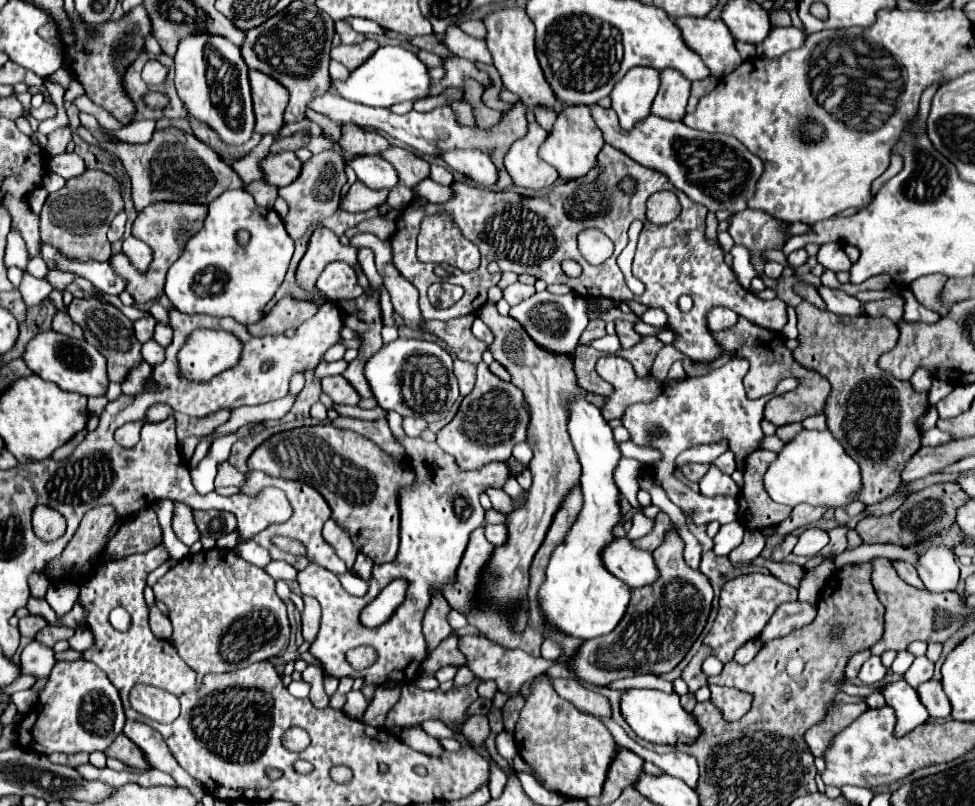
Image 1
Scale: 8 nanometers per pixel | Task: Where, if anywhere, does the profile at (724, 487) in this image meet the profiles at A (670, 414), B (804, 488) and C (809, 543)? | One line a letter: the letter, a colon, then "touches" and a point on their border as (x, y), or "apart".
A: touches (717, 494)
B: apart
C: apart

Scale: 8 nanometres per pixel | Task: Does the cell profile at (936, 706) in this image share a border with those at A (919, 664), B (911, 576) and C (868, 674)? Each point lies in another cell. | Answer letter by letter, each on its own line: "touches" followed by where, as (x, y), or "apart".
A: touches (923, 682)
B: apart
C: apart

